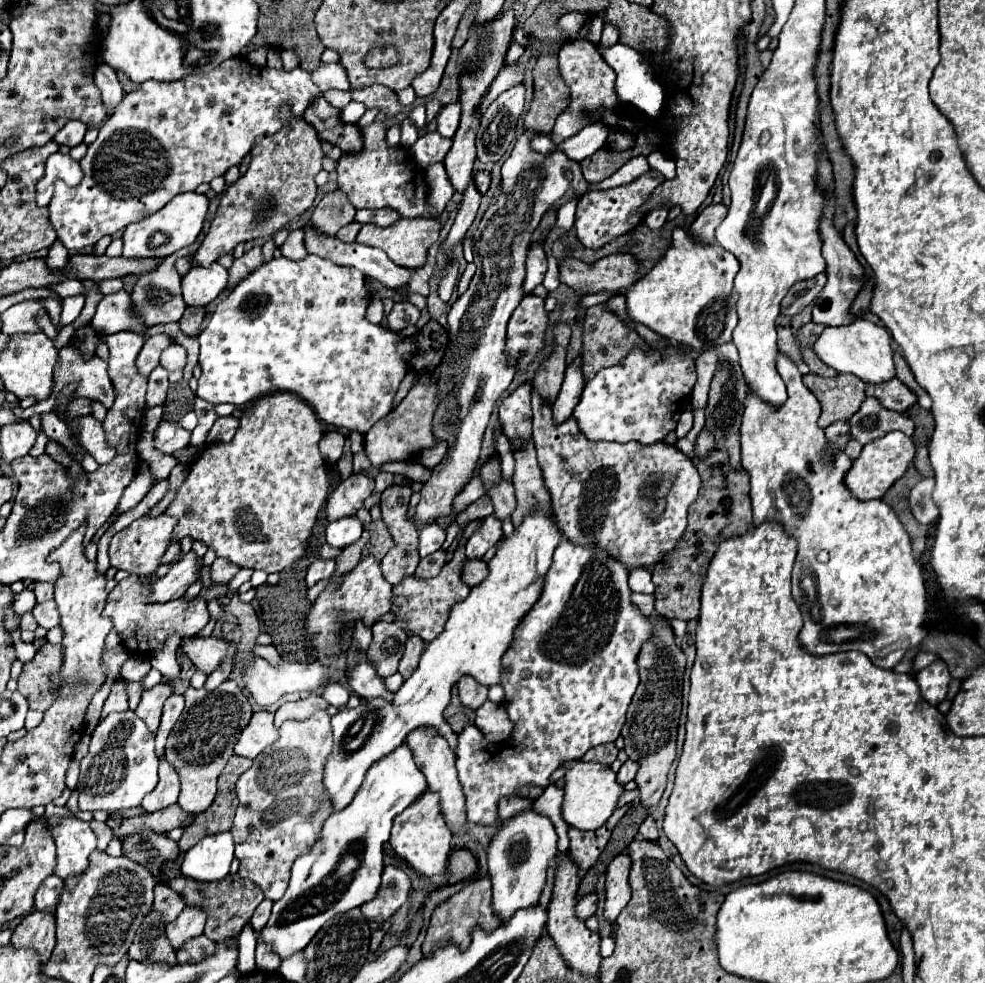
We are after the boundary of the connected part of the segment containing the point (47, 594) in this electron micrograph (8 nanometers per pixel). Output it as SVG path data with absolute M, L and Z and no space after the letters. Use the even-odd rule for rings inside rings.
M35 583L33 593L37 595L37 603L53 599L53 583Z

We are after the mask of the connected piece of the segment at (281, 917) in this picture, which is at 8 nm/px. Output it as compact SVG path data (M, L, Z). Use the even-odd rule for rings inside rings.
M401 745L367 771L365 783L351 805L339 813L333 813L323 823L321 835L311 851L293 863L291 883L285 895L273 905L267 927L259 933L267 943L273 945L281 959L303 951L321 925L337 913L345 913L375 899L383 873L383 845L389 841L393 817L419 799L425 789L425 775L417 769L407 745ZM345 855L357 859L357 869L351 873L337 873Z

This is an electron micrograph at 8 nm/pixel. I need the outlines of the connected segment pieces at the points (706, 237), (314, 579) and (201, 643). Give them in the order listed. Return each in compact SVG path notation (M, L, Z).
M711 203L707 205L699 217L695 219L695 223L691 225L691 235L701 241L701 243L715 243L715 229L717 225L723 221L723 217L727 215L727 207L723 203Z
M317 559L317 561L313 561L313 563L309 565L305 581L307 581L307 585L309 585L309 587L313 587L313 585L315 585L315 583L319 583L321 579L329 579L333 571L335 571L335 561L331 561L331 559L329 559L329 561Z
M185 637L181 641L181 651L191 659L191 663L205 673L213 673L227 655L229 643L217 637Z

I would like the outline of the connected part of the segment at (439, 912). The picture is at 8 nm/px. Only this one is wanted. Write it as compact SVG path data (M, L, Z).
M483 877L477 879L469 885L465 885L459 893L451 895L447 901L443 901L441 905L437 905L433 909L431 915L431 925L427 929L427 937L423 941L423 955L429 955L431 949L439 943L445 943L447 937L451 937L451 941L455 941L461 949L465 949L471 941L471 931L475 927L481 927L483 931L493 931L501 925L499 917L495 917L493 909L491 909L491 879Z

